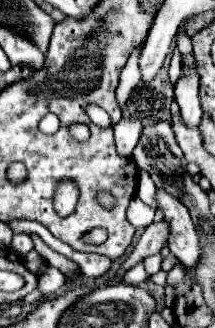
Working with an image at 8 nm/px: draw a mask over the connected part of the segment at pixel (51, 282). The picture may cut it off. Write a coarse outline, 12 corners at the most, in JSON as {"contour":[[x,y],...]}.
{"contour":[[48,266],[39,276],[37,289],[46,296],[65,283],[61,272]]}

